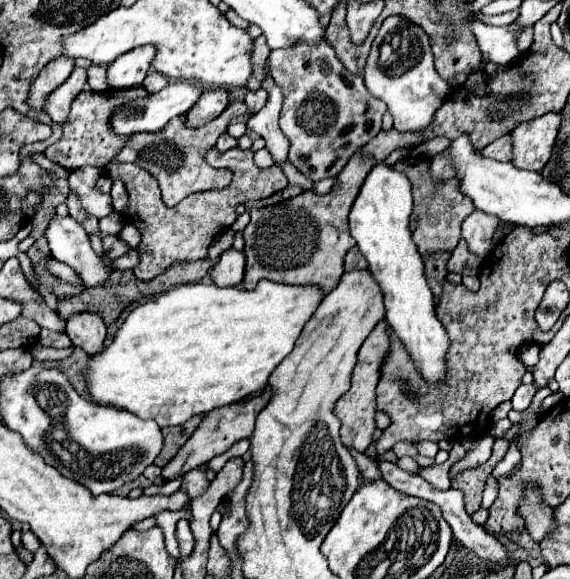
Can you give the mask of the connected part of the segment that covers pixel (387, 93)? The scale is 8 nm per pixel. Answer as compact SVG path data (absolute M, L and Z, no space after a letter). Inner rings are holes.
M402 17L384 19L384 23L372 43L372 51L368 55L368 61L366 61L364 81L366 81L368 91L386 103L390 115L394 117L394 129L398 129L398 131L428 129L434 119L434 113L440 109L440 105L444 103L444 99L450 93L448 83L434 69L434 57L432 57L432 51L428 45L428 35ZM396 31L404 31L404 41L410 37L408 39L410 41L410 55L408 55L408 59L400 59L400 75L388 75L388 71L378 67L378 51L380 51L384 37L388 33L396 33Z

